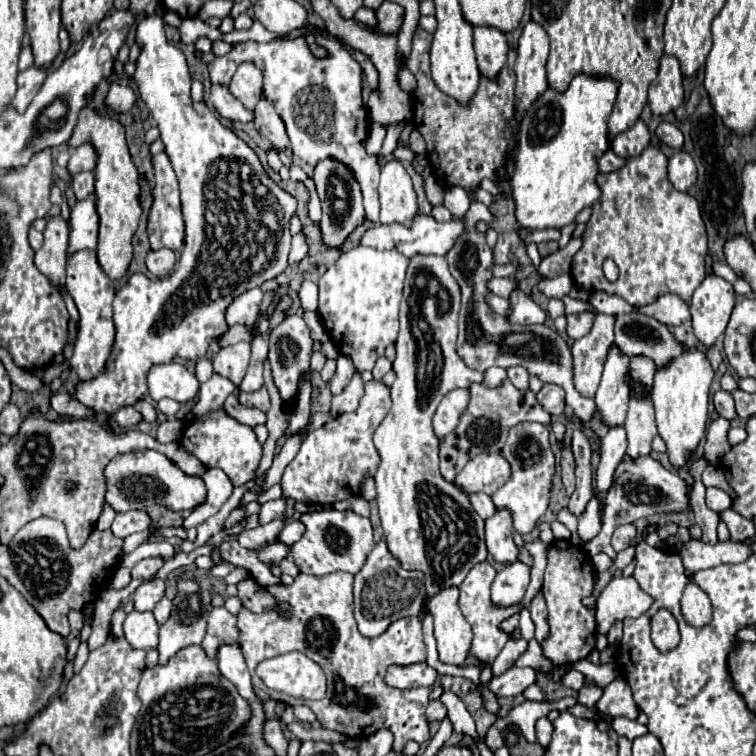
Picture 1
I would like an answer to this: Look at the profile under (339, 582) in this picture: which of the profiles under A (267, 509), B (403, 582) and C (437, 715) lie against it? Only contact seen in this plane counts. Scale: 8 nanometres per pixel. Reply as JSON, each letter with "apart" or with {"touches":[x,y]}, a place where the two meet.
{"A":"apart","B":{"touches":[356,622]},"C":{"touches":[425,713]}}

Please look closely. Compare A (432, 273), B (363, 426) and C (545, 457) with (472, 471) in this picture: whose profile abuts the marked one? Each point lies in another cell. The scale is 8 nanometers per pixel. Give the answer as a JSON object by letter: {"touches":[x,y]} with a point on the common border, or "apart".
{"A":{"touches":[461,489]},"B":"apart","C":{"touches":[511,472]}}

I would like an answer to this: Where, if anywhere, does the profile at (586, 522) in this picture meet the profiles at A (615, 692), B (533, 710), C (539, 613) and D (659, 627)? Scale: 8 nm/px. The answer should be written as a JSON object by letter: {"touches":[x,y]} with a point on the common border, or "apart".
{"A":"apart","B":"apart","C":"apart","D":"apart"}

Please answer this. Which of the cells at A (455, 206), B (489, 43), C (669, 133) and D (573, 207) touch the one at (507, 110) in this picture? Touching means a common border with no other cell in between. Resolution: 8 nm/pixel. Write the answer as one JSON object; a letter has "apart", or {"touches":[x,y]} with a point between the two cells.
{"A":{"touches":[458,185]},"B":{"touches":[500,68]},"C":"apart","D":{"touches":[515,142]}}

